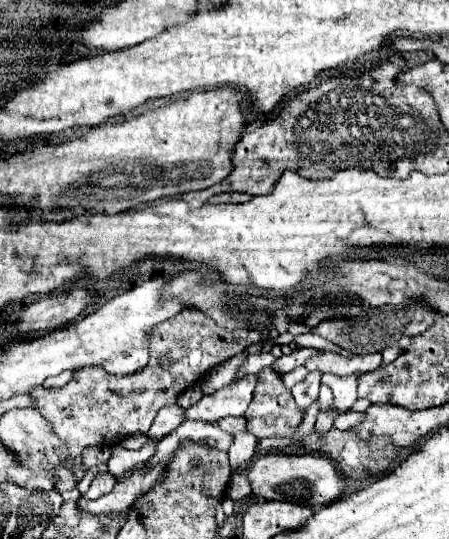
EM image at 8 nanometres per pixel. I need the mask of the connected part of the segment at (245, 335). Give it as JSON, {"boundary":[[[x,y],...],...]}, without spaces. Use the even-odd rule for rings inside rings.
{"boundary":[[[185,308],[149,332],[149,362],[145,368],[117,376],[101,366],[85,366],[63,388],[37,386],[29,392],[29,398],[33,400],[33,408],[41,412],[53,432],[67,444],[71,454],[63,458],[63,464],[71,464],[89,446],[113,446],[127,434],[147,434],[163,406],[175,404],[177,396],[201,380],[211,368],[259,340],[259,330],[227,330],[203,312]]]}

